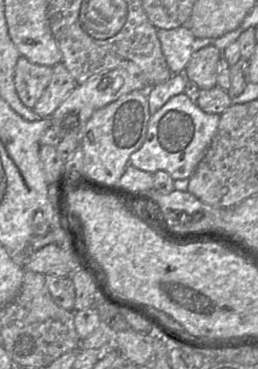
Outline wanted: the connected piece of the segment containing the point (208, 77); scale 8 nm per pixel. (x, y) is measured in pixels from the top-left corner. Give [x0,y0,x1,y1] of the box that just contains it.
[184,45,222,89]

